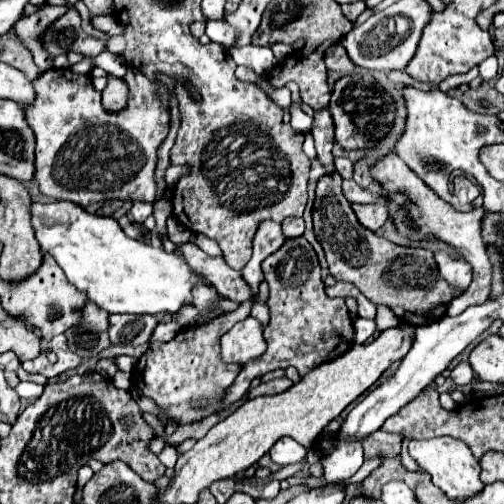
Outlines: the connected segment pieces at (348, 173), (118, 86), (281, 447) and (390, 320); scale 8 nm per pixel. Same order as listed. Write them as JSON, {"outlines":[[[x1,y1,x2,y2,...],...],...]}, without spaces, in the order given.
{"outlines":[[[336,157,334,159,334,165,338,169,338,173,342,175,342,179,350,179,352,177,352,171,354,171,354,165,350,159,344,159,344,157]],[[108,77,108,85,102,91,102,103,108,111,122,111,126,107,128,87,118,77]],[[280,439,270,449,270,459,284,467,284,465,298,463,298,461,306,459,306,453,308,453,308,449,302,447,300,443,296,443,294,439]],[[380,305,378,307,378,315,376,315,376,325,378,325,380,331,384,331,384,329,390,329,390,327,400,325,400,321,396,319,396,315,392,311,388,311,388,307]]]}

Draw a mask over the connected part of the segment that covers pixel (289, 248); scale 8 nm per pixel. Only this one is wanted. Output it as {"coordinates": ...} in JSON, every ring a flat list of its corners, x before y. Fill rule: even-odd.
{"coordinates":[[304,237,288,239,274,255,266,257,262,263,264,279,270,285,270,323,264,329,264,339,268,349,262,357,252,359,244,365,234,385,228,389,224,403,230,405,244,397,250,381,262,377,274,369,296,367,300,375,306,375,314,367,344,355,352,347,354,327,344,299,332,299,324,293,324,283,320,277,318,257,312,245]]}

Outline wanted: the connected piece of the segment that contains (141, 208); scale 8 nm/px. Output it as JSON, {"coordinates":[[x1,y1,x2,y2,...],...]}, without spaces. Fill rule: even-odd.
{"coordinates":[[134,203,130,213,132,213,132,217,134,217,136,223,144,223,144,219,146,219,148,215,152,215,152,211,154,211,152,203]]}

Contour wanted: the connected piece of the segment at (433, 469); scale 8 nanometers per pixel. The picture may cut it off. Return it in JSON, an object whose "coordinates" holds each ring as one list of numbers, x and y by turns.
{"coordinates":[[434,437,422,441,410,441,410,455,420,465,422,471,432,475,432,481,448,495,448,499,456,503,464,503,470,497,482,493,484,483,480,481,480,463,474,459,472,451,466,443,452,437]]}

